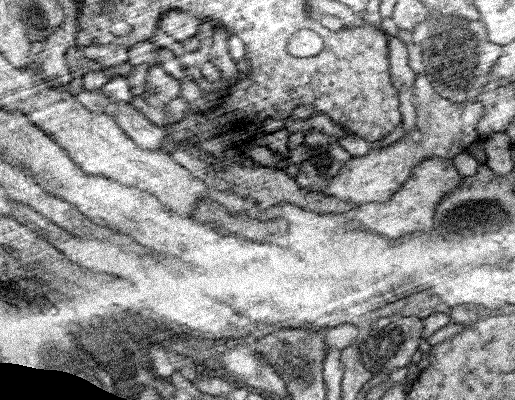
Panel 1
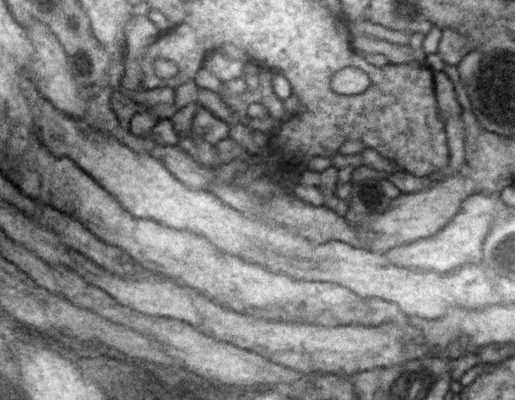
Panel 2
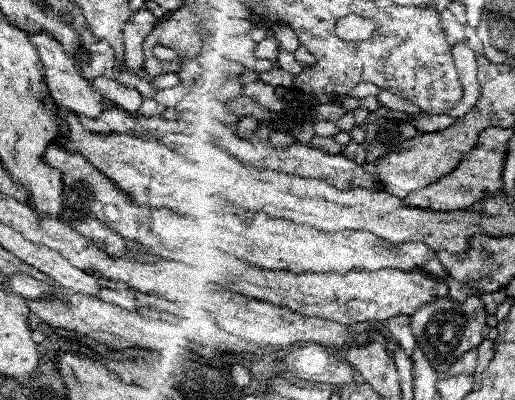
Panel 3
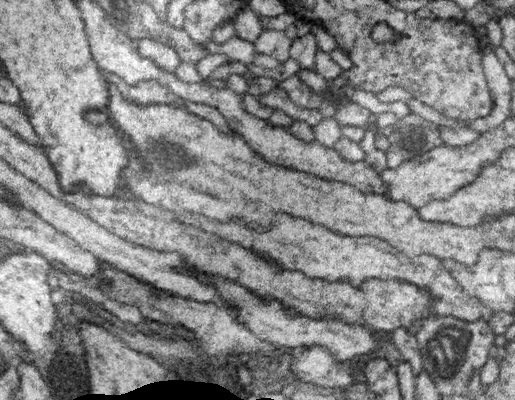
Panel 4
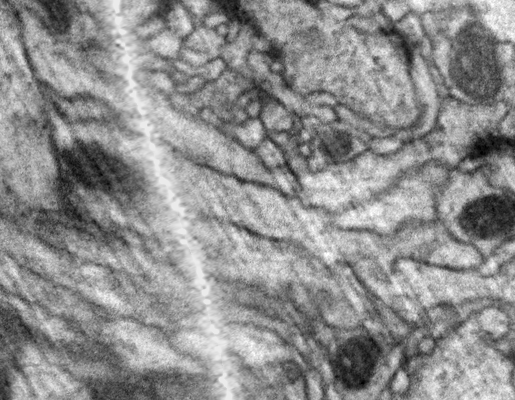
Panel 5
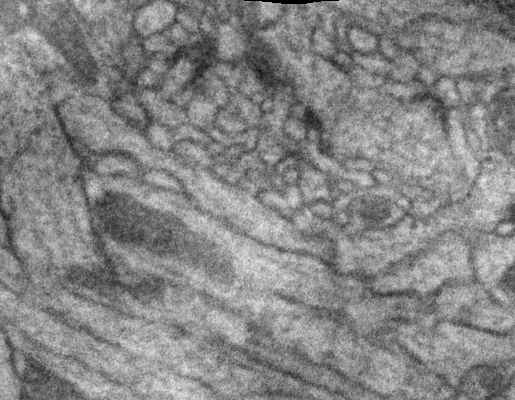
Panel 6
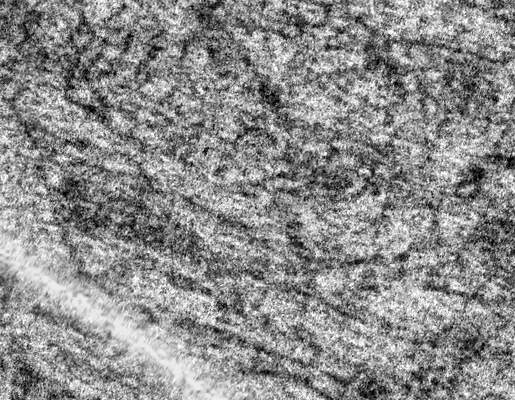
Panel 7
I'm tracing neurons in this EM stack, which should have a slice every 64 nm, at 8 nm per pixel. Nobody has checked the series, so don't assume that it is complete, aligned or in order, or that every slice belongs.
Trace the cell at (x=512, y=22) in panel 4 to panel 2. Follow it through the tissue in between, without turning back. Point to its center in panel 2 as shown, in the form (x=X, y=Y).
(x=465, y=68)

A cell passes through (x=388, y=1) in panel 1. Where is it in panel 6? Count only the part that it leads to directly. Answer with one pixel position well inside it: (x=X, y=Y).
(x=427, y=77)

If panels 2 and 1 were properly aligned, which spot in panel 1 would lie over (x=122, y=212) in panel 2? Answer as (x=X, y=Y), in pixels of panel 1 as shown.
(x=73, y=167)

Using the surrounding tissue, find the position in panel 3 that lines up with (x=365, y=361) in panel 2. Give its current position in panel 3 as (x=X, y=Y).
(x=400, y=303)

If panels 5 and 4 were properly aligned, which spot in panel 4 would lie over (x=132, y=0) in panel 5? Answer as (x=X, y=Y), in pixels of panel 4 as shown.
(x=205, y=4)

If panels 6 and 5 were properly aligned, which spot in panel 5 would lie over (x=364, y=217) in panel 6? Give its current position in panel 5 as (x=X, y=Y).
(x=326, y=151)

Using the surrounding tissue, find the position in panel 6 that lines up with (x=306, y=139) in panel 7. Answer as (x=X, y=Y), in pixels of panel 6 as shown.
(x=348, y=166)

